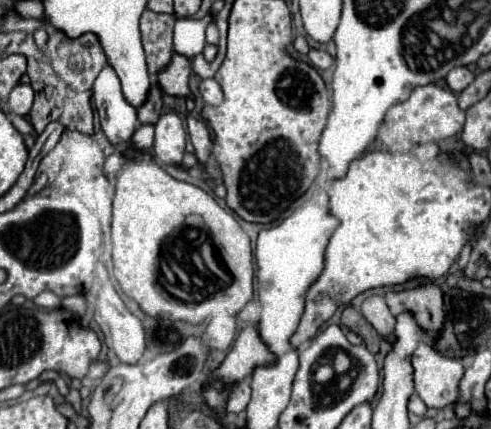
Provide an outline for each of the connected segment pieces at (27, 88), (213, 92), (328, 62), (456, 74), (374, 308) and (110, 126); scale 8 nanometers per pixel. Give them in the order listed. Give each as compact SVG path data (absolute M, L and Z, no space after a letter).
M19 83L11 95L9 95L9 107L11 107L11 113L15 115L27 115L31 111L31 105L33 105L33 89L31 85L25 85L25 83Z
M203 79L199 83L199 93L207 105L219 105L223 101L223 91L215 79Z
M311 49L311 51L309 51L309 59L311 59L311 63L313 63L315 67L319 67L319 69L329 69L329 67L333 65L333 59L331 59L329 53L325 53L325 51Z
M455 67L447 75L447 85L453 93L461 93L473 79L475 79L475 75L467 67Z
M379 295L367 297L361 305L361 313L375 327L379 337L383 337L391 343L395 341L395 317L391 315L383 297L379 297Z
M103 67L93 85L93 99L101 119L101 129L113 147L129 143L137 129L137 109L131 107L121 93L119 77L113 67Z

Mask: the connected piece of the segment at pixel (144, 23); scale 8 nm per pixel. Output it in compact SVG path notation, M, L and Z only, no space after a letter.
M145 11L141 15L139 29L151 77L155 77L155 73L161 71L171 59L173 25L175 15L155 15L155 19L145 19Z

